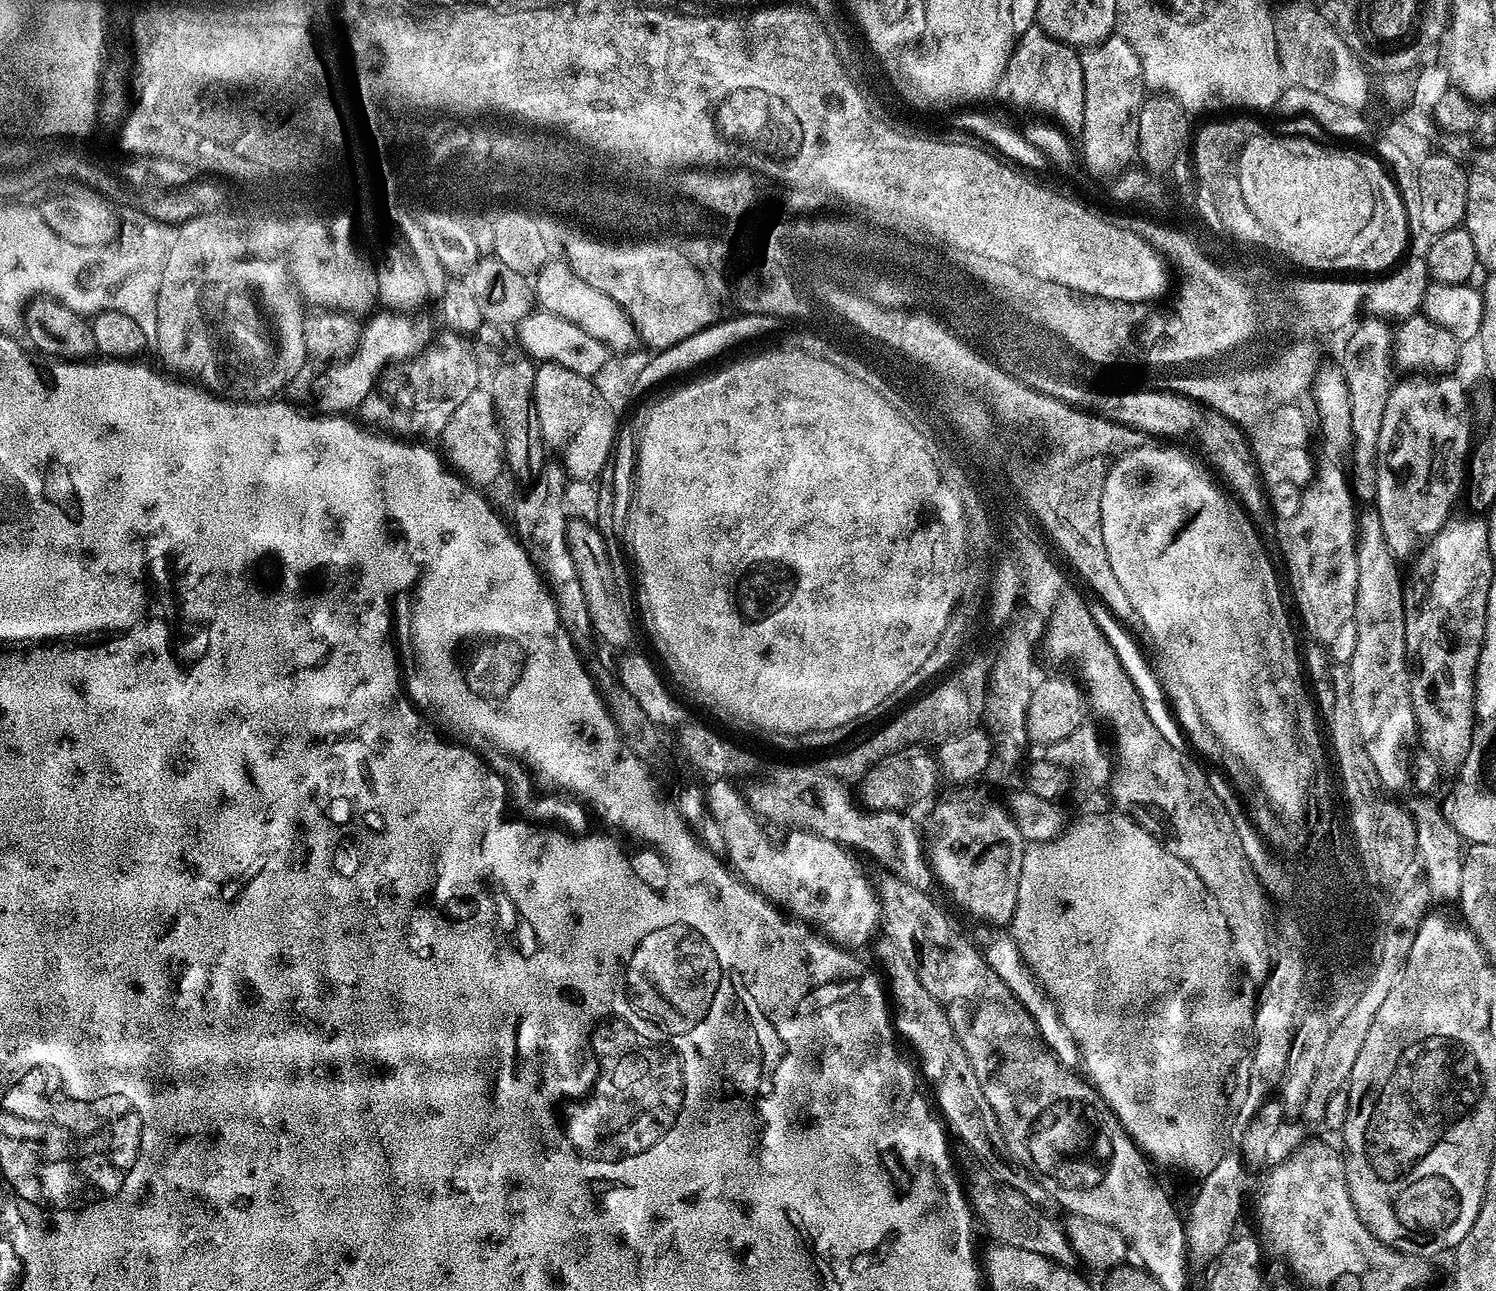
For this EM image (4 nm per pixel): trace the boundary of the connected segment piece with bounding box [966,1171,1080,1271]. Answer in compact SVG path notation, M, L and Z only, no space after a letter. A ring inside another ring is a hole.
M977 1171L975 1175L966 1186L969 1204L977 1221L982 1222L987 1234L994 1239L992 1241L997 1245L1008 1245L1012 1249L1040 1254L1070 1271L1075 1271L1079 1267L1077 1255L1074 1254L1072 1244L1069 1243L1063 1225L1059 1221L1052 1223L1050 1228L1040 1224L1030 1208L1025 1193L997 1184L985 1172Z

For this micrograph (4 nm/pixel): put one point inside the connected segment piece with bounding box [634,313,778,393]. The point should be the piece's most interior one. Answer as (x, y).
(714, 339)

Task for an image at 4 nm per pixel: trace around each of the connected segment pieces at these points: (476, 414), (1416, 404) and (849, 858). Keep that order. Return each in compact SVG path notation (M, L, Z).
M487 387L476 388L470 398L462 401L462 406L458 406L454 414L450 414L450 420L439 432L438 440L443 459L477 490L487 489L487 484L494 483L499 478L500 471L505 471L504 437L500 435L496 408L492 405Z
M1408 374L1405 380L1397 379L1392 385L1390 394L1386 398L1386 410L1382 410L1382 430L1378 434L1378 450L1376 451L1376 499L1374 507L1378 521L1379 535L1384 537L1390 554L1397 562L1411 561L1421 551L1422 545L1429 538L1436 535L1441 528L1449 523L1448 515L1456 504L1456 499L1461 499L1462 489L1466 484L1466 469L1470 464L1470 453L1474 448L1472 428L1474 429L1474 411L1470 403L1470 392L1455 374Z
M717 779L709 784L712 785L707 785L706 788L708 810L712 813L714 822L718 822L718 830L724 836L723 855L732 871L740 879L745 880L754 891L763 894L767 900L779 906L785 913L814 925L837 946L849 950L860 950L860 947L875 932L878 932L882 924L882 909L877 889L874 884L872 888L863 866L856 861L859 859L849 849L813 832L799 830L785 831L783 833L785 836L775 844L768 837L767 830L769 829L762 823L761 817L757 816L748 805L745 793L739 792L731 779Z

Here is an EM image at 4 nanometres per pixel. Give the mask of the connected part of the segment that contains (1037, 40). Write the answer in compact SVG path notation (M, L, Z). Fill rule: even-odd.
M1038 26L1028 28L1026 34L1016 40L1010 62L1006 62L1006 70L998 82L994 96L995 99L1009 100L1020 108L1045 112L1048 115L1045 117L1051 118L1069 134L1083 133L1086 106L1080 52L1050 38L1050 34L1046 34Z

